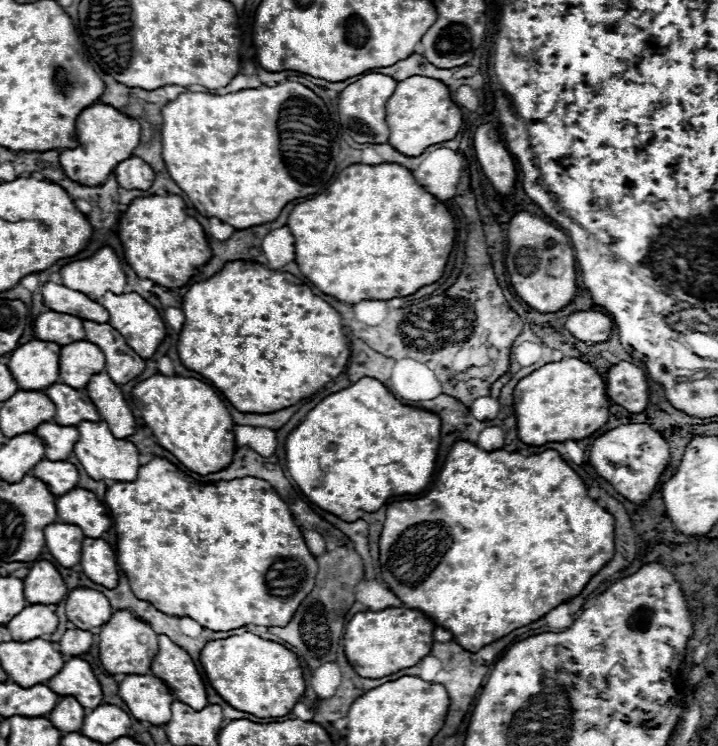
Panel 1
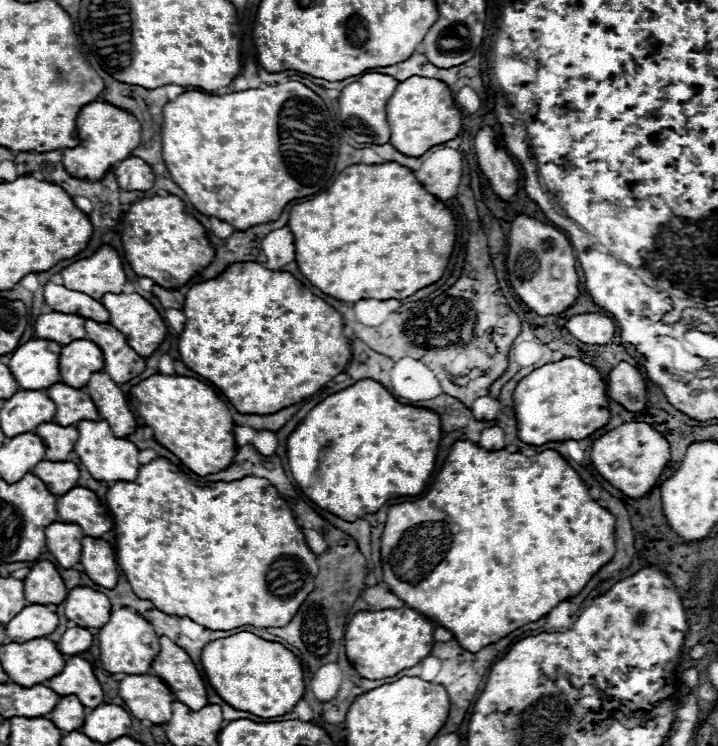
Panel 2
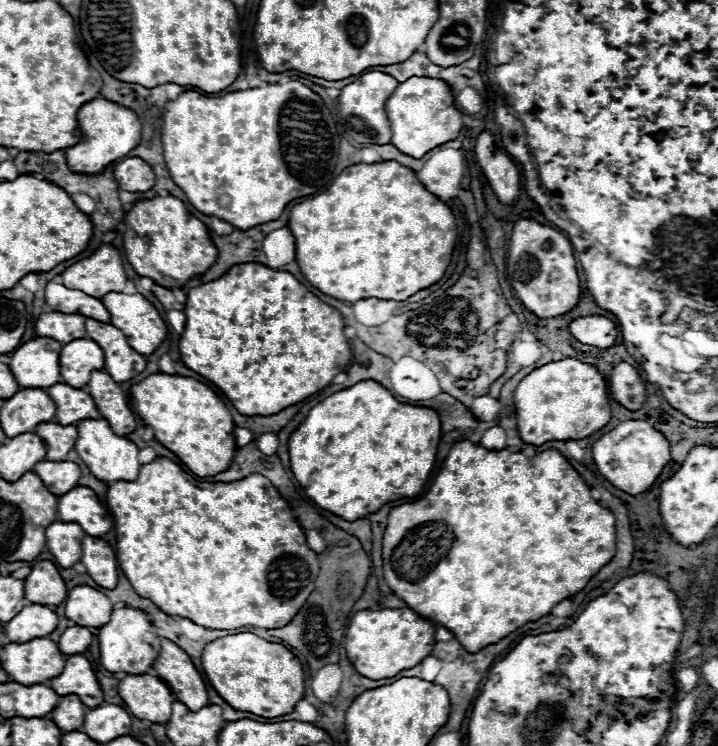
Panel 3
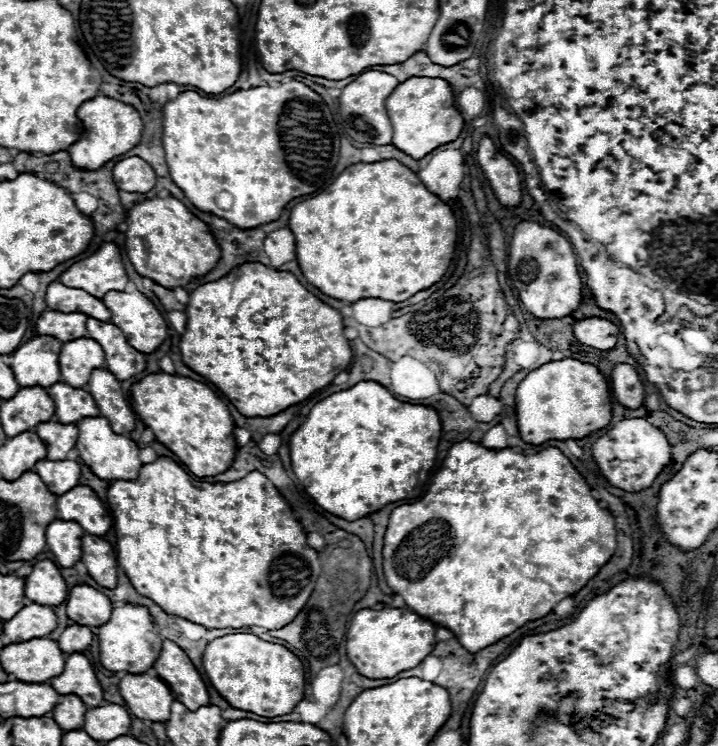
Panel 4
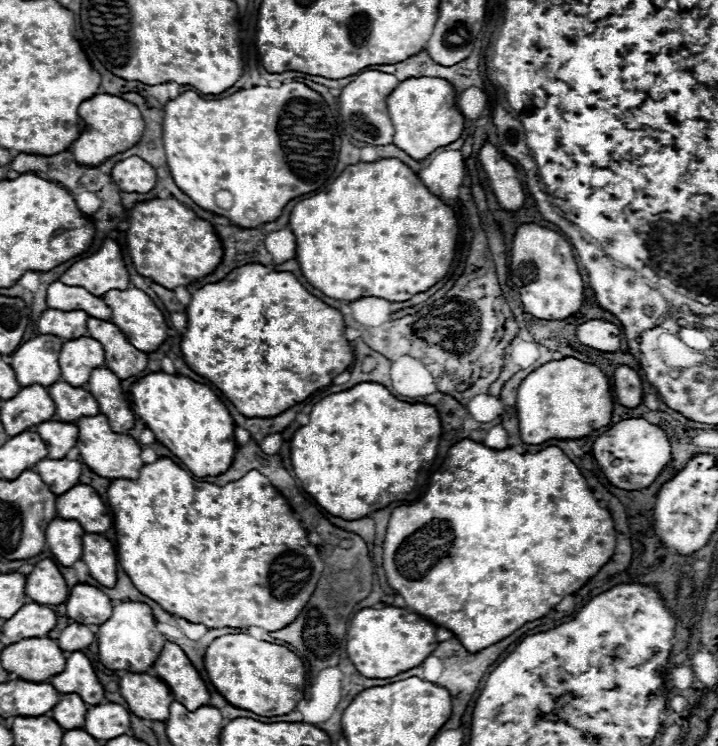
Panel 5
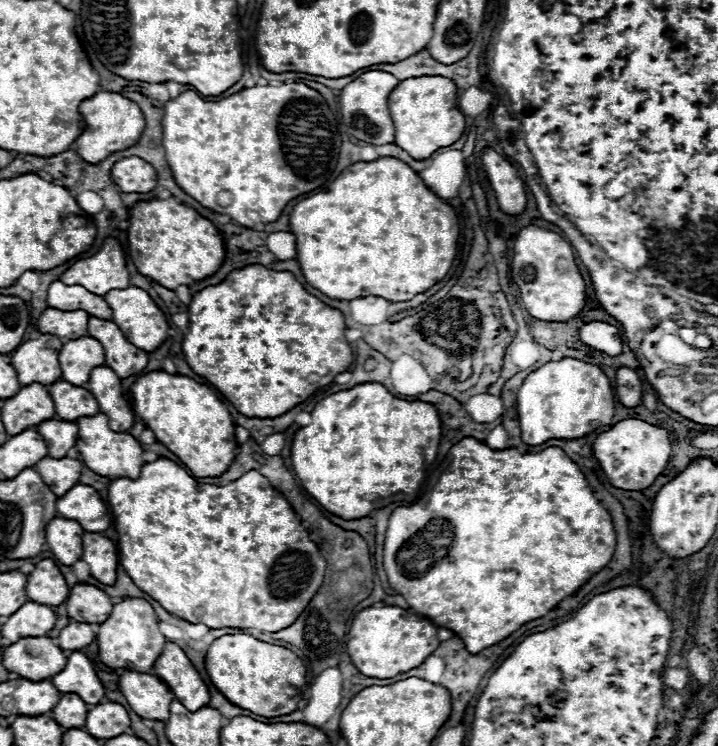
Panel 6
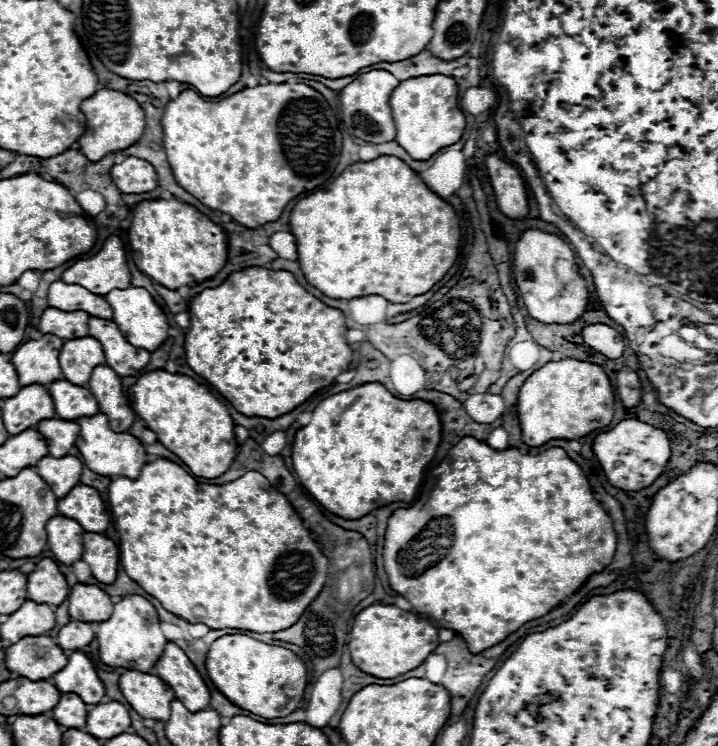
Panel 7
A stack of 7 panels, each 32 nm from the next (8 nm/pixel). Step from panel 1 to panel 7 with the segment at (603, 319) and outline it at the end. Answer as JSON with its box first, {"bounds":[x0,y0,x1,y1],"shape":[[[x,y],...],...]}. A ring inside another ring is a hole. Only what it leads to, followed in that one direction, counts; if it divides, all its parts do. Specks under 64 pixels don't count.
{"bounds":[582,324,624,360],"shape":[[[592,324],[592,326],[586,326],[582,330],[582,336],[584,336],[584,342],[588,346],[592,346],[594,350],[602,352],[606,358],[610,360],[616,360],[624,354],[624,340],[622,340],[622,334],[616,332],[614,328],[606,326],[606,324]]]}

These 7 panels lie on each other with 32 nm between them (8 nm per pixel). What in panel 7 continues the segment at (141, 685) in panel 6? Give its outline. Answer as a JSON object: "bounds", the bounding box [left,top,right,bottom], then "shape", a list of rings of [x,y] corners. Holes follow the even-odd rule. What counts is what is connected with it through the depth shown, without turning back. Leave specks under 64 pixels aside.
{"bounds":[120,670,174,722],"shape":[[[128,670],[120,676],[120,692],[142,718],[154,718],[162,722],[168,720],[174,692],[158,676]]]}

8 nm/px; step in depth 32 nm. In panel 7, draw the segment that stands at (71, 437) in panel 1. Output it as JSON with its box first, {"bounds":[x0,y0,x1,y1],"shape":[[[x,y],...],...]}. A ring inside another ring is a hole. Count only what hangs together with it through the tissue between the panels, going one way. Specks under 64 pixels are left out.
{"bounds":[36,418,80,458],"shape":[[[60,418],[40,420],[40,424],[36,424],[36,430],[48,440],[48,454],[54,458],[66,456],[80,434],[80,426],[76,422]]]}

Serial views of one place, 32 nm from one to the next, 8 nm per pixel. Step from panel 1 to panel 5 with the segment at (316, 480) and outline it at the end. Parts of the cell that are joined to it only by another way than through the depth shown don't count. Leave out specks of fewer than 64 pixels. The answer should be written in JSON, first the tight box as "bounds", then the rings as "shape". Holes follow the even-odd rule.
{"bounds":[290,382,440,520],"shape":[[[360,382],[312,408],[310,422],[292,436],[290,458],[302,488],[324,510],[344,520],[358,520],[394,500],[420,496],[440,432],[440,416],[430,404],[402,402],[378,382]]]}

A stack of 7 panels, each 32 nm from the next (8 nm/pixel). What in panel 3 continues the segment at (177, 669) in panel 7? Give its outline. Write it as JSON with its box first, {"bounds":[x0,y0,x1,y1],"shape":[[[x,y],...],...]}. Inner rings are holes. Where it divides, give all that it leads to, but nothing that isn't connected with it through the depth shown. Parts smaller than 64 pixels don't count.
{"bounds":[152,638,208,712],"shape":[[[162,638],[162,650],[152,664],[158,678],[172,690],[174,698],[186,704],[192,712],[208,706],[208,692],[200,672],[194,668],[190,656],[172,640]]]}

